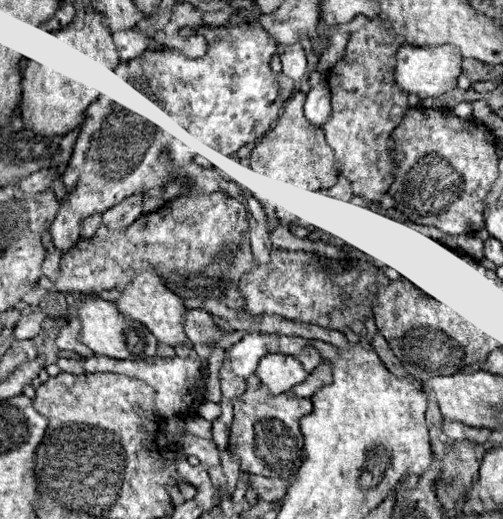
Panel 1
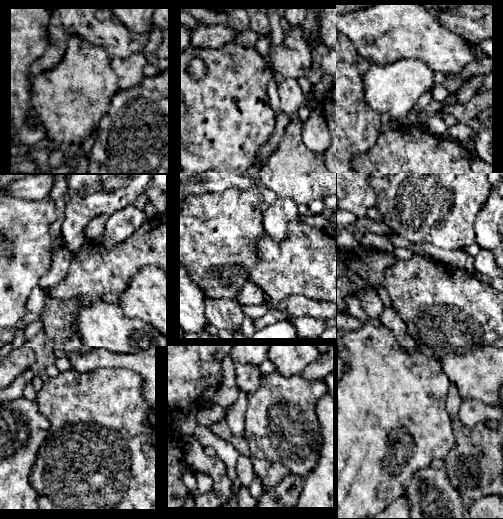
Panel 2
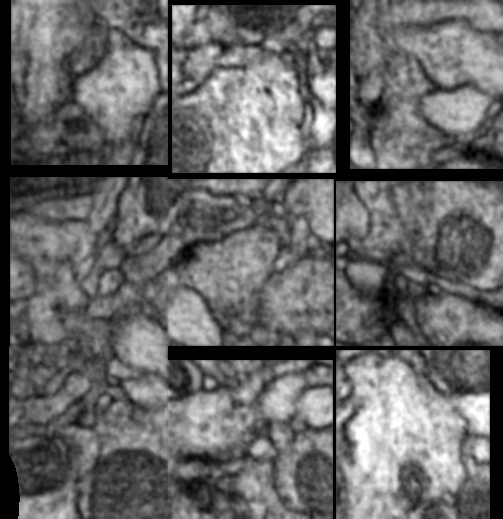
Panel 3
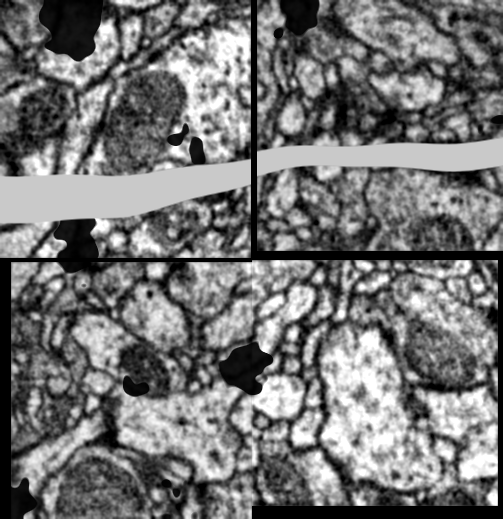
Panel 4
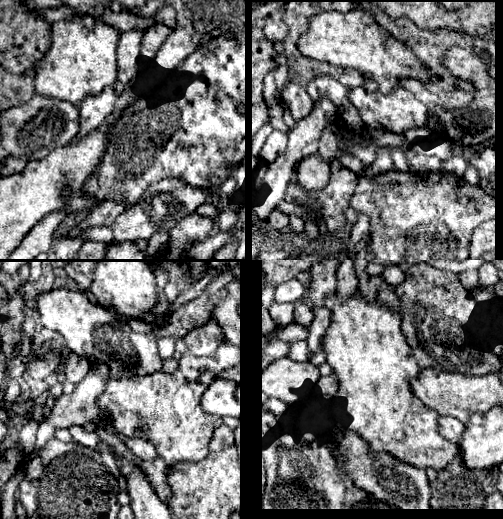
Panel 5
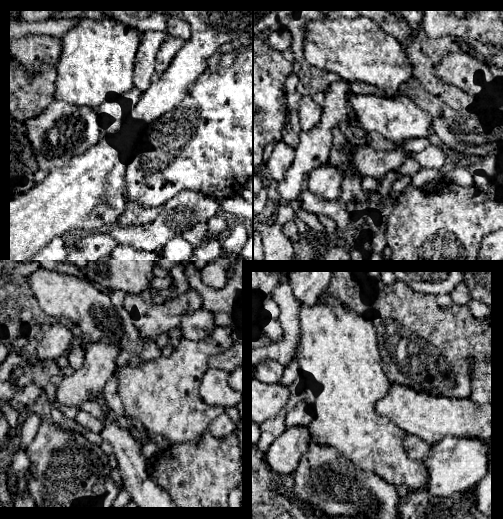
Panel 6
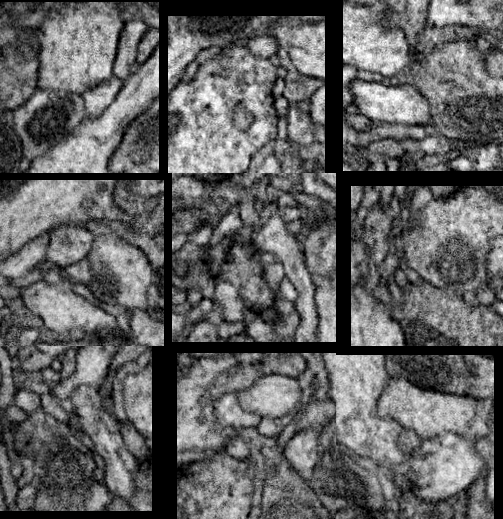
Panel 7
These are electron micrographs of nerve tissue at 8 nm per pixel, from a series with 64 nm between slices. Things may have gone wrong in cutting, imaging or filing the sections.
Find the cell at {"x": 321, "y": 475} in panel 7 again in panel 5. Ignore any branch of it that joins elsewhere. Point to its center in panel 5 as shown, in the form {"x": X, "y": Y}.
{"x": 401, "y": 486}

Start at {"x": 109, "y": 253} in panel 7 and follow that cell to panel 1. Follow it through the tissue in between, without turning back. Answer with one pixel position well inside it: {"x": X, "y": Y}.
{"x": 147, "y": 301}

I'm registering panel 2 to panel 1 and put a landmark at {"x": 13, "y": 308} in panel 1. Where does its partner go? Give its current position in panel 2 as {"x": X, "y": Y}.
{"x": 22, "y": 320}

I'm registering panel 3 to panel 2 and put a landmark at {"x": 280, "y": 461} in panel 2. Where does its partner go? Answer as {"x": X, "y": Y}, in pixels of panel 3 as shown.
{"x": 310, "y": 513}

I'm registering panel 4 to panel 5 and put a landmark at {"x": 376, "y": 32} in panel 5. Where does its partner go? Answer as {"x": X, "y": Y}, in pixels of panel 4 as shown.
{"x": 388, "y": 9}

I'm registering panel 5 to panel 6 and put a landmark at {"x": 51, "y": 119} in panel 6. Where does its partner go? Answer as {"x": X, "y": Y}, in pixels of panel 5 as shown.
{"x": 34, "y": 108}

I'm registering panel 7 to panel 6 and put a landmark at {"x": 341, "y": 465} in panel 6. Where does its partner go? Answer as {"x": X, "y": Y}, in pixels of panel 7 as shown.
{"x": 345, "y": 461}

